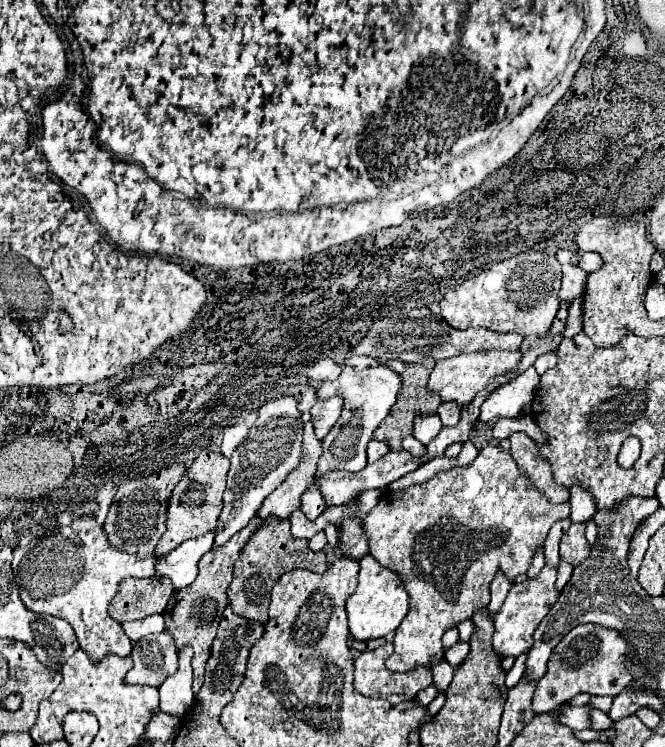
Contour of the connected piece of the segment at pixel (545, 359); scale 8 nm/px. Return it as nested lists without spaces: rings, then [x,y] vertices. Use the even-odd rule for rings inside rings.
[[[546,353],[546,355],[540,355],[538,359],[536,359],[536,363],[534,363],[534,367],[536,367],[536,371],[542,375],[544,371],[548,371],[548,369],[552,369],[556,365],[556,355],[554,353]]]

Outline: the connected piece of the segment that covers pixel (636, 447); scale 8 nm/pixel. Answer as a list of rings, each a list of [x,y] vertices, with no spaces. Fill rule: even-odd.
[[[628,437],[622,444],[620,453],[618,454],[618,464],[624,469],[632,467],[637,461],[640,451],[640,441],[636,437]]]

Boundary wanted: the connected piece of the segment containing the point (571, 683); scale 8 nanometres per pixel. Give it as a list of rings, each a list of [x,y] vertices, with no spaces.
[[[578,625],[570,633],[564,635],[564,639],[554,647],[548,669],[544,677],[538,681],[532,709],[534,713],[552,711],[558,705],[570,701],[578,693],[590,693],[590,695],[618,695],[636,675],[644,675],[644,667],[640,663],[628,665],[624,659],[630,655],[632,649],[628,647],[626,639],[622,639],[620,633],[600,627],[600,625]]]

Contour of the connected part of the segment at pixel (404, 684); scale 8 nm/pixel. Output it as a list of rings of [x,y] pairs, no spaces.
[[[392,643],[380,649],[366,651],[354,661],[354,689],[364,697],[374,693],[384,695],[390,703],[412,699],[418,691],[430,685],[430,671],[392,673],[386,669],[386,659],[392,655]]]

